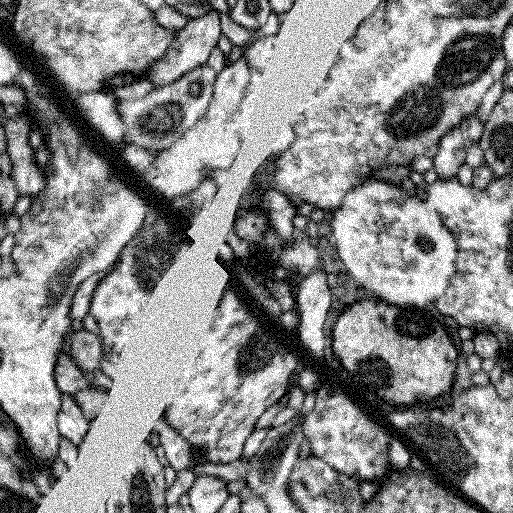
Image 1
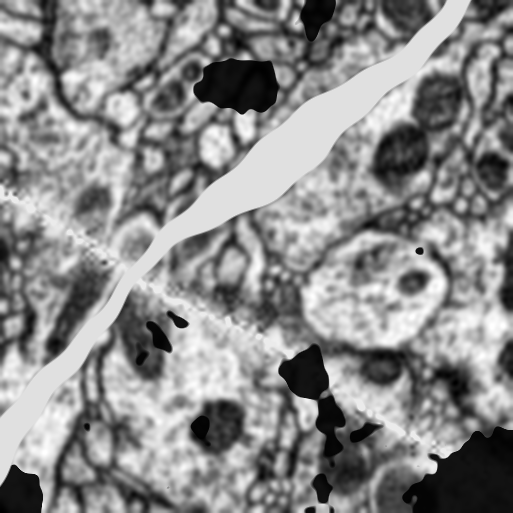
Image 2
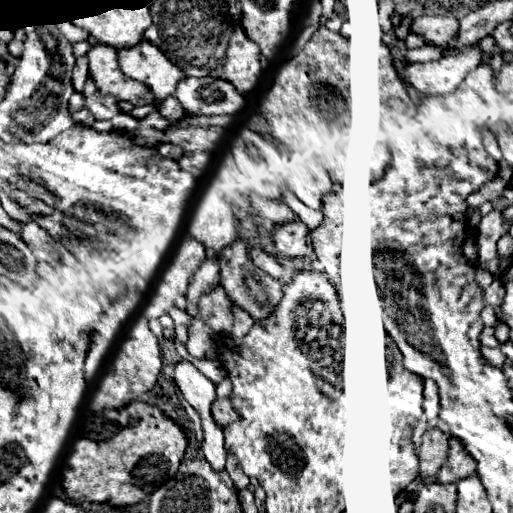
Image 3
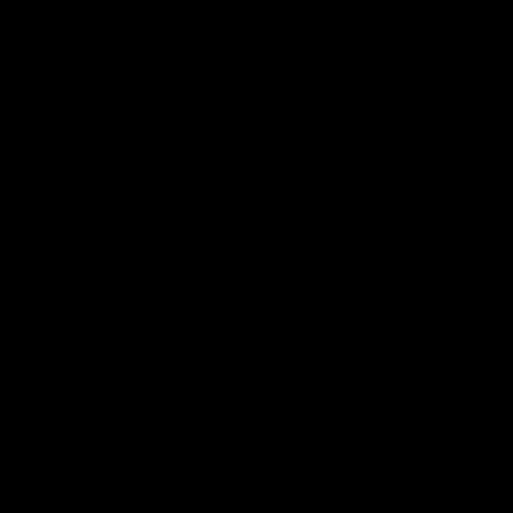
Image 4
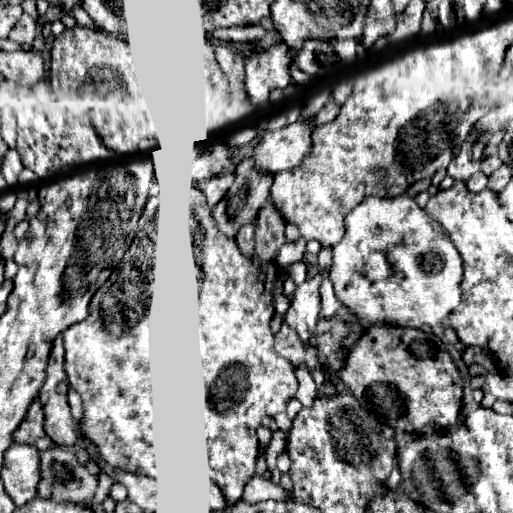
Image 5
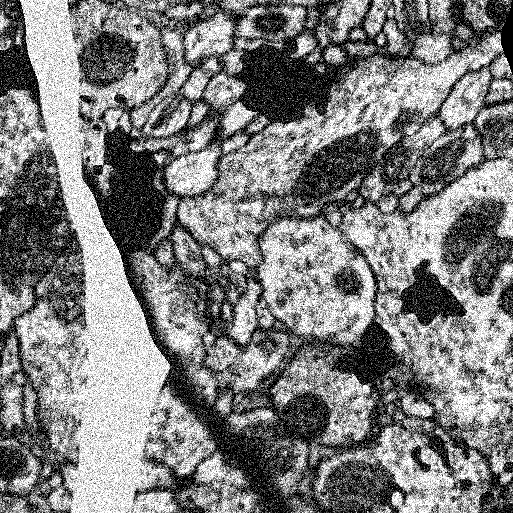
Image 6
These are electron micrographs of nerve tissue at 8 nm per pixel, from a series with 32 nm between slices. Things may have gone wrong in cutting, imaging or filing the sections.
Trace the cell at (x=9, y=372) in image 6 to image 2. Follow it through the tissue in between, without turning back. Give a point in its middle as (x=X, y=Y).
(x=92, y=370)

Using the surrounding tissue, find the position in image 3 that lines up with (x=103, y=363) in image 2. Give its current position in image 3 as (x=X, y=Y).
(x=416, y=383)

